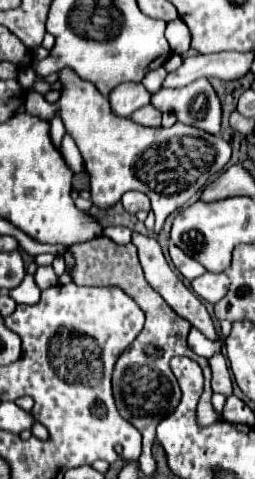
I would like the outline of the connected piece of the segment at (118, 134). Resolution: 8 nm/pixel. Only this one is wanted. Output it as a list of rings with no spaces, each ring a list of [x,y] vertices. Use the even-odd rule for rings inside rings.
[[[64,67],[58,77],[62,83],[62,95],[56,103],[46,101],[44,97],[34,97],[32,91],[26,97],[24,107],[28,113],[46,121],[60,115],[66,133],[74,139],[82,153],[84,169],[90,175],[90,197],[100,209],[116,205],[126,191],[142,191],[152,201],[152,211],[156,215],[154,231],[160,233],[164,219],[206,187],[206,183],[212,181],[230,159],[232,149],[222,137],[182,125],[180,121],[176,121],[170,129],[142,127],[130,119],[116,117],[110,111],[108,97],[100,95],[90,81],[74,75],[70,67]]]

